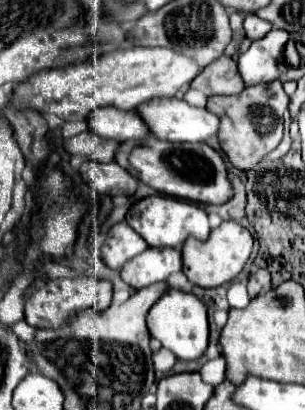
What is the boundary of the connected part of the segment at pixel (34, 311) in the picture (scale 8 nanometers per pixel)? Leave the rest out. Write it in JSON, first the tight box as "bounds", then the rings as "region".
{"bounds":[24,275,112,327],"region":[[[90,275],[80,277],[66,277],[66,279],[52,279],[42,283],[24,303],[24,315],[28,325],[32,327],[60,327],[64,325],[74,311],[94,307],[98,311],[104,311],[112,301],[112,283],[106,279],[96,279]]]}

